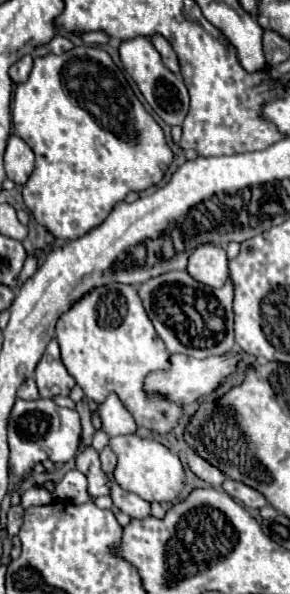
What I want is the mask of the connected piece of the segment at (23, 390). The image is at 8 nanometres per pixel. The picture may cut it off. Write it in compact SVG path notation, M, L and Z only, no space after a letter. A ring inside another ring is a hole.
M27 377L27 379L25 379L25 383L17 389L17 397L19 397L19 399L25 399L25 401L35 401L35 399L39 399L37 385L35 385L33 377Z

